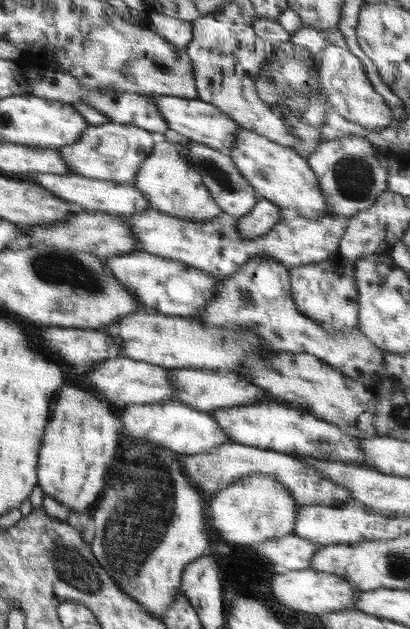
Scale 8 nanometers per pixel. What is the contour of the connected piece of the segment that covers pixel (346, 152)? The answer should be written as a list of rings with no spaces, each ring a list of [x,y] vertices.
[[[343,136],[333,140],[321,140],[315,152],[311,152],[307,163],[317,180],[319,188],[326,198],[326,205],[332,214],[349,218],[372,207],[379,195],[387,191],[387,163],[385,152],[377,150],[371,140],[361,136]]]

